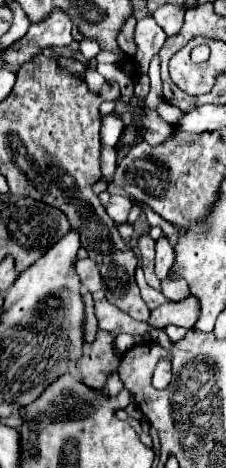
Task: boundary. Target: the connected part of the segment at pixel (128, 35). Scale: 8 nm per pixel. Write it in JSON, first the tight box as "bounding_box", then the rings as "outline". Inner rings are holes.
{"bounding_box":[118,17,137,55],"outline":[[[130,17],[130,19],[126,21],[122,33],[118,35],[118,45],[120,45],[122,51],[128,55],[134,55],[137,50],[136,45],[134,45],[134,25],[136,25],[136,19]]]}

